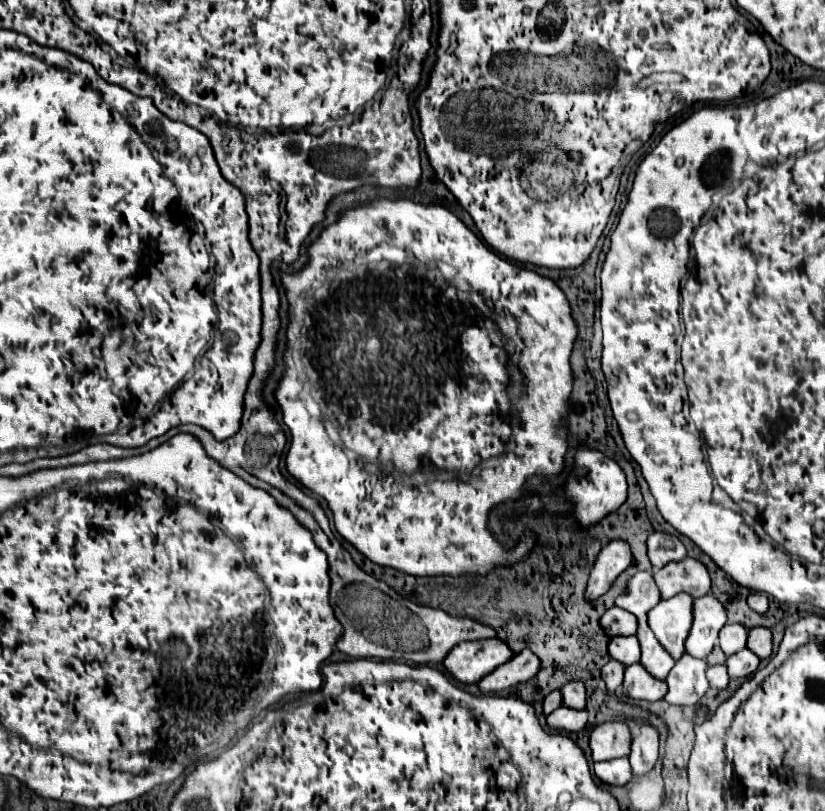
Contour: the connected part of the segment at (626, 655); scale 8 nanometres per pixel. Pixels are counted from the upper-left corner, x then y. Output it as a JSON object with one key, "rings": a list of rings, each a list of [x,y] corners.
{"rings":[[[612,637],[608,643],[608,655],[626,667],[640,659],[640,645],[636,637]]]}

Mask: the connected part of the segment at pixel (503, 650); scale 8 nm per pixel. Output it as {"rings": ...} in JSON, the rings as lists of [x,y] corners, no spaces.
{"rings":[[[500,639],[458,643],[444,659],[446,671],[460,683],[478,683],[484,675],[512,659],[512,651]]]}

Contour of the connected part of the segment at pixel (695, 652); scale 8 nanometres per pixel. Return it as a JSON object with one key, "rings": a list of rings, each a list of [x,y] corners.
{"rings":[[[712,595],[694,601],[694,623],[686,639],[686,653],[696,659],[706,659],[718,643],[718,631],[726,623],[724,605]]]}

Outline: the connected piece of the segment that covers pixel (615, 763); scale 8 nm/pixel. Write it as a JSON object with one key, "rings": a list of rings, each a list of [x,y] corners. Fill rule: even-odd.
{"rings":[[[626,757],[594,763],[594,775],[606,785],[626,785],[632,779],[630,763]]]}

